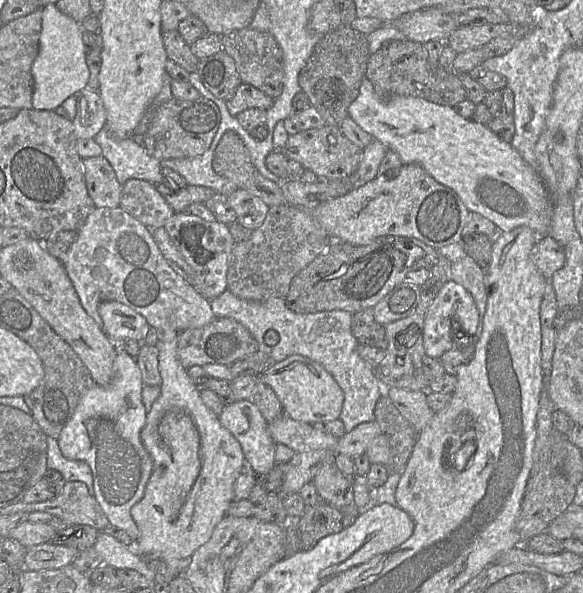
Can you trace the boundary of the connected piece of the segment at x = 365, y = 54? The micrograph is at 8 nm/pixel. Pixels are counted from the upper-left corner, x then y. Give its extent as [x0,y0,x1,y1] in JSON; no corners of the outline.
[298,26,370,127]

